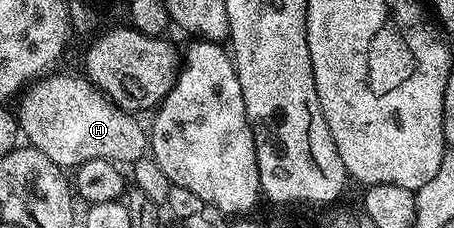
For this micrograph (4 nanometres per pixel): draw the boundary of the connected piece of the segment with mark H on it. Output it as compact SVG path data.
M46 74L20 96L19 131L28 146L47 153L62 169L75 169L87 161L109 159L131 165L150 152L148 130L130 112L112 105L88 78Z

